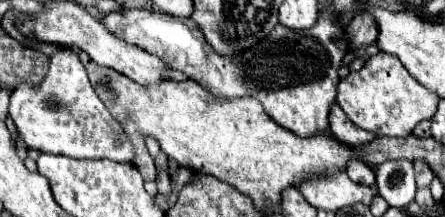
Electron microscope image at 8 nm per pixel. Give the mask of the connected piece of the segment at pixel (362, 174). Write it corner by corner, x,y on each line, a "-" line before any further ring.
358,159
348,161
346,173
348,173
348,177
350,177
352,181
356,181
356,183
370,185
370,187
376,183
376,175
374,175
374,171
372,171
366,163
362,163
362,161
358,161

